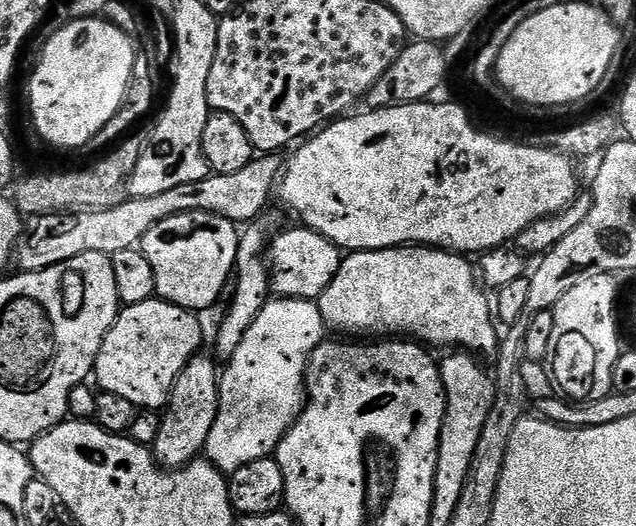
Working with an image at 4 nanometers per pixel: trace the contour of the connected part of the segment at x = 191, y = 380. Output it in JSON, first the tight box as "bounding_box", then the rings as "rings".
{"bounding_box":[152,353,220,469],"rings":[[[199,353],[188,361],[188,365],[176,381],[174,392],[170,395],[168,410],[160,425],[160,437],[156,437],[152,448],[155,460],[163,468],[177,469],[199,458],[206,450],[212,425],[216,425],[220,367],[217,367],[219,364],[209,354],[207,355]]]}

